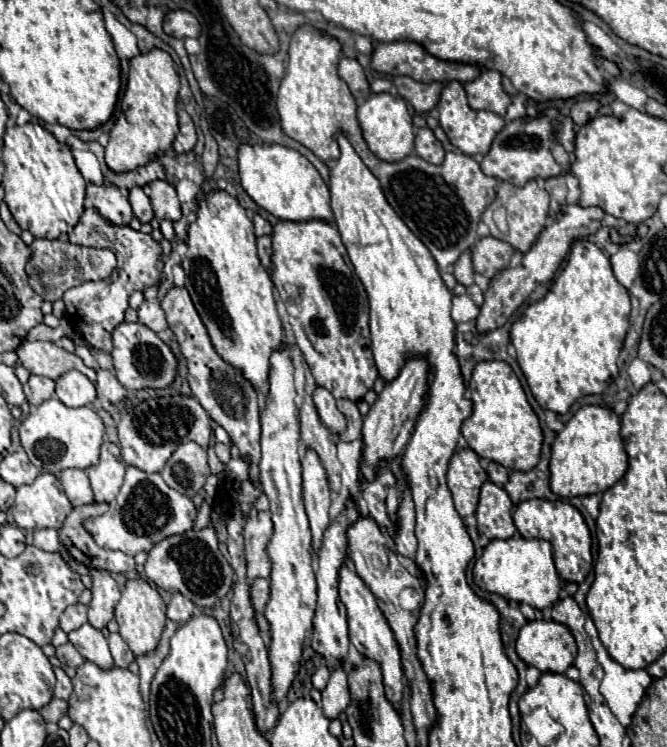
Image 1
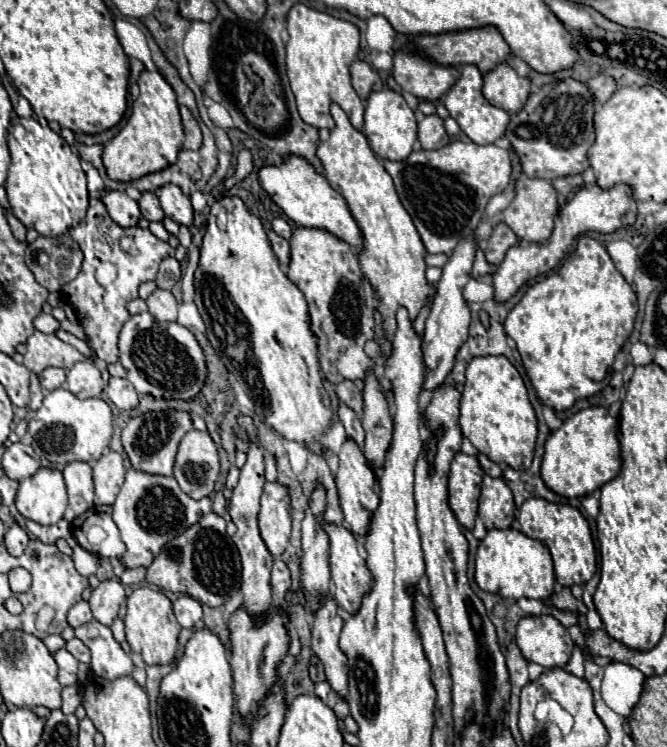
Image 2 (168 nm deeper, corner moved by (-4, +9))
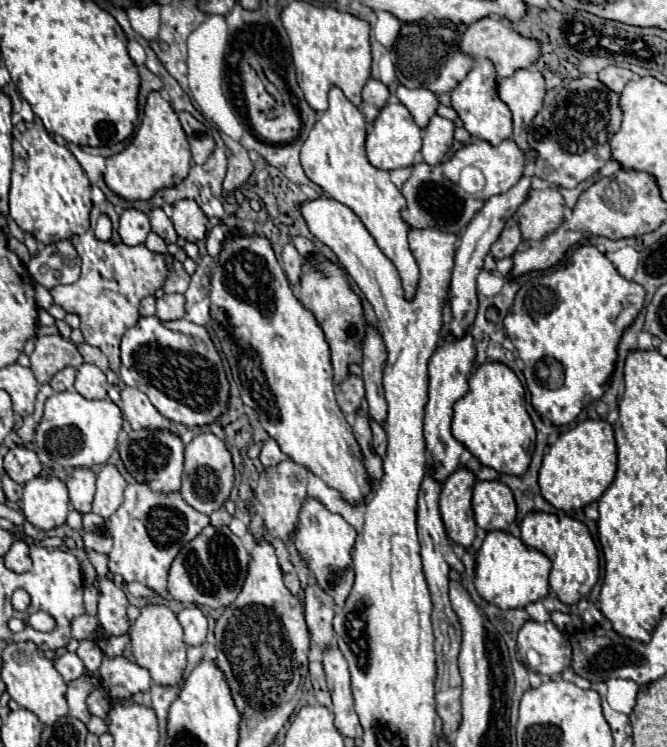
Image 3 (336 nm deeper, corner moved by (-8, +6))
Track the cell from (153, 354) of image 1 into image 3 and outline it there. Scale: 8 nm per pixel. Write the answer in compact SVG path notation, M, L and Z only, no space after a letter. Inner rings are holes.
M156 316L140 318L122 336L120 358L122 382L142 390L156 410L172 422L188 428L208 426L228 410L230 384L222 358L204 326L190 322L190 334L184 334L168 328Z

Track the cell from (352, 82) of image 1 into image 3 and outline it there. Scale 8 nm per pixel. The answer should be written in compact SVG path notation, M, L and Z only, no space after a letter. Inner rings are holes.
M370 78L366 82L366 86L362 90L362 112L364 112L368 124L372 124L376 120L376 116L388 102L388 96L390 96L390 92L382 82L378 82L374 78Z

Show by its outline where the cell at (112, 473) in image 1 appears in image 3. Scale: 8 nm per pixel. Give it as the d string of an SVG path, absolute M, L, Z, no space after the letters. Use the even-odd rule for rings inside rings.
M106 464L98 476L96 476L96 494L92 502L92 512L104 518L110 518L124 500L124 488L126 482L122 474L116 470L116 466Z

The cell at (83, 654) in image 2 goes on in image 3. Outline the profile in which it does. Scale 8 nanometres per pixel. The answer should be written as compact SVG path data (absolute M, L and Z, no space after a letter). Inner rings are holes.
M82 640L76 654L82 658L86 670L98 672L100 664L102 664L102 650L98 648L98 644L94 640Z

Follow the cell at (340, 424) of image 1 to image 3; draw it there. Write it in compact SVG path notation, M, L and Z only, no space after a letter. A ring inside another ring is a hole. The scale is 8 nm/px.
M370 422L370 426L372 426L372 432L374 432L374 440L372 440L372 444L374 444L374 450L384 458L386 456L386 432L384 432L384 426L380 424L380 422Z

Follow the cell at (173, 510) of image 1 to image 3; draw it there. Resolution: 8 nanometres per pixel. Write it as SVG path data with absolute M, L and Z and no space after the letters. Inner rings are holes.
M140 482L128 484L122 506L110 516L114 546L108 554L108 568L112 574L120 574L126 582L136 580L154 590L160 598L166 598L170 564L180 548L196 538L208 524L210 518L188 506L180 494L156 494Z

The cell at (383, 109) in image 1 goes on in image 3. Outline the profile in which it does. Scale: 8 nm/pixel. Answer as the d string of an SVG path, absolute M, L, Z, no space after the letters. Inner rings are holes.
M390 102L380 110L380 114L378 114L376 122L370 126L368 138L366 138L368 160L372 166L376 166L380 170L394 170L394 168L410 166L414 162L416 152L420 152L420 146L422 146L420 126L416 126L410 112L400 102Z

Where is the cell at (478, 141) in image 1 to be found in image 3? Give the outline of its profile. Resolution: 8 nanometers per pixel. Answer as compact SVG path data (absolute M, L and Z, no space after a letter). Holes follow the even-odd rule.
M476 60L474 68L466 74L466 78L452 90L452 108L458 112L464 128L474 138L486 140L496 146L512 136L512 114L510 108L496 94L496 68L490 60Z

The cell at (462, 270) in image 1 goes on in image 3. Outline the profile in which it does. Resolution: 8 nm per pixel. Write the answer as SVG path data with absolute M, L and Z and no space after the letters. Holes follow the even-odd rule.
M518 70L514 76L498 80L498 96L508 104L514 118L512 140L524 150L528 148L526 128L540 112L544 94L546 82L538 70Z

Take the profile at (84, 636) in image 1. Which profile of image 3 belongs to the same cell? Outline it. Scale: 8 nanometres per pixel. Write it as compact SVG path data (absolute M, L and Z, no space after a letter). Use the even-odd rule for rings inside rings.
M124 656L104 658L98 674L110 698L132 698L138 692L148 692L152 686L150 674Z

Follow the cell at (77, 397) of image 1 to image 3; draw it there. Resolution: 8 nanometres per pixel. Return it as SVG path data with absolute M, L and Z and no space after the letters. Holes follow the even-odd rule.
M82 364L76 374L76 392L84 398L106 398L108 382L104 372L94 364Z

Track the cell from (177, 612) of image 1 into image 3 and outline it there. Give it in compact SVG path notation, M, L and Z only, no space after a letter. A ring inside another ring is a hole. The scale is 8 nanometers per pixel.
M196 606L184 608L178 614L178 622L184 628L184 642L188 646L200 646L206 642L208 624L206 624L206 616L200 612L200 608L196 608Z

